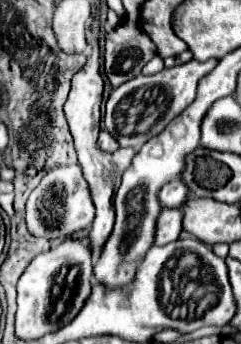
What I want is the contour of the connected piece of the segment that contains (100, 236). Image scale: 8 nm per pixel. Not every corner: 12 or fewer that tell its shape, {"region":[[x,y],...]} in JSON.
{"region":[[99,44],[73,76],[65,116],[97,208],[89,246],[97,256],[115,224],[113,196],[133,148],[97,148]]}

